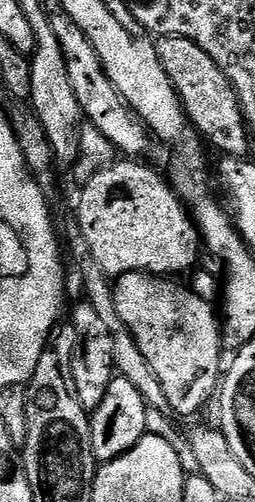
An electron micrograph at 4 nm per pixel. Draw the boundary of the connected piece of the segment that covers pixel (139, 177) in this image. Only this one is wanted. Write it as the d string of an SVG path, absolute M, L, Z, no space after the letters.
M133 158L118 159L116 162L112 162L112 163L109 163L108 165L106 165L105 168L99 169L99 171L96 174L94 174L94 176L91 177L91 179L89 179L88 181L86 181L85 183L82 183L80 185L79 189L81 189L81 197L79 197L77 200L77 212L75 212L75 219L79 222L79 226L83 230L83 238L87 238L87 246L91 250L91 254L95 258L95 262L99 262L99 266L101 267L101 269L103 271L105 271L106 276L108 276L110 278L116 278L118 276L122 276L123 274L127 274L128 272L149 272L153 276L164 276L166 278L176 277L178 275L176 272L187 271L186 273L188 273L190 271L190 269L192 269L194 267L194 265L197 264L197 263L195 263L197 260L197 244L198 244L198 248L199 248L199 233L197 231L197 225L193 223L193 217L192 217L188 207L186 207L186 205L183 203L181 197L178 196L176 192L174 192L172 183L170 183L170 181L168 179L166 179L166 177L164 180L164 178L161 177L160 174L157 173L155 169L148 168L147 165L141 164L141 163L145 163L145 162L138 162L136 159L133 159Z

